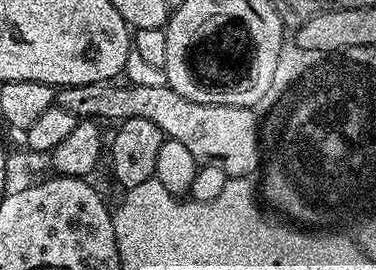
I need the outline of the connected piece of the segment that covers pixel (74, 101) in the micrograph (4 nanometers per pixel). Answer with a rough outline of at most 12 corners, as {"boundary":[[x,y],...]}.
{"boundary":[[99,81],[56,94],[78,119],[148,119],[224,177],[252,173],[261,130],[247,105]]}

